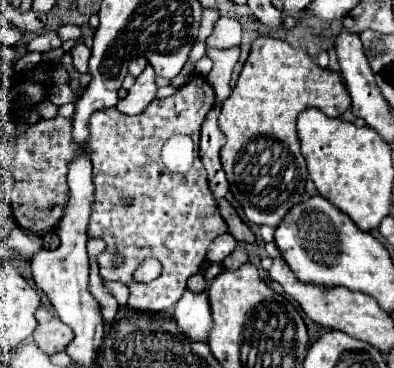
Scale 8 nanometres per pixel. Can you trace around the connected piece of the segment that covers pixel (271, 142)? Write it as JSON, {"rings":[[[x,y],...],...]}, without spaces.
{"rings":[[[265,36],[257,38],[239,74],[237,86],[233,88],[231,96],[225,100],[223,110],[219,114],[219,126],[227,138],[225,146],[221,148],[221,166],[227,174],[231,194],[235,196],[235,200],[245,212],[245,218],[251,224],[257,226],[267,224],[277,228],[283,216],[289,212],[289,208],[301,202],[301,196],[305,192],[305,182],[307,182],[307,166],[297,146],[295,122],[297,116],[311,106],[319,108],[329,118],[339,118],[351,106],[351,98],[341,76],[331,70],[319,68],[305,50],[295,50],[283,40],[273,40]]]}

